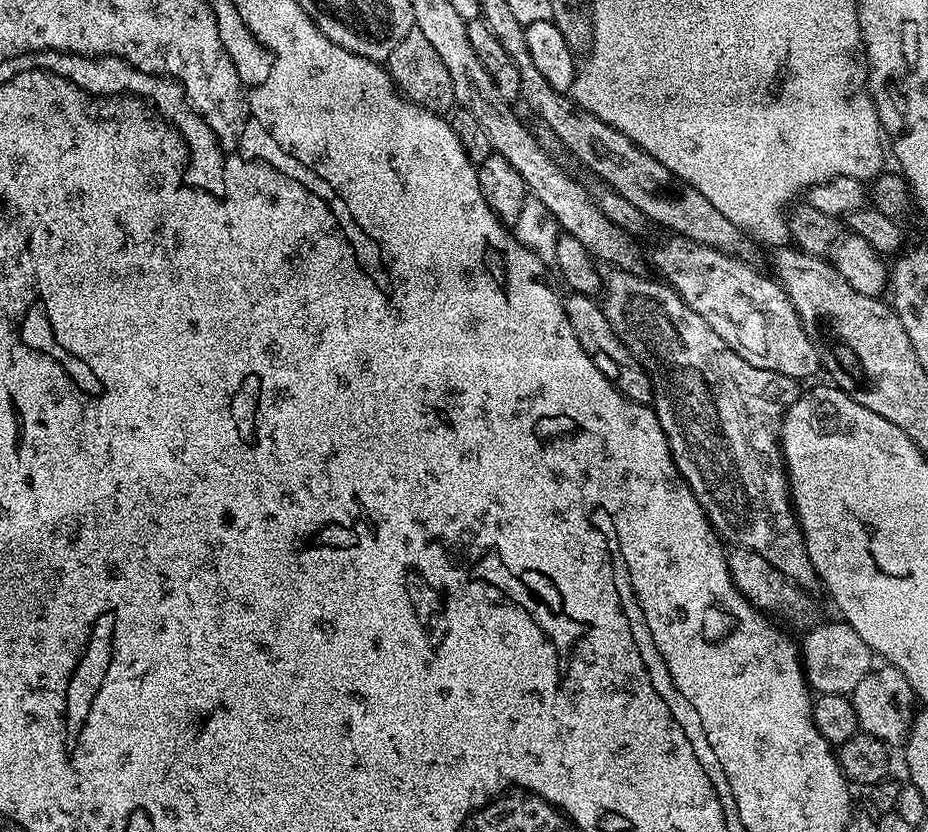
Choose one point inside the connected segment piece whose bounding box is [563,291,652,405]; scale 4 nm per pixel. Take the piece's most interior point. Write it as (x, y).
(587, 319)

